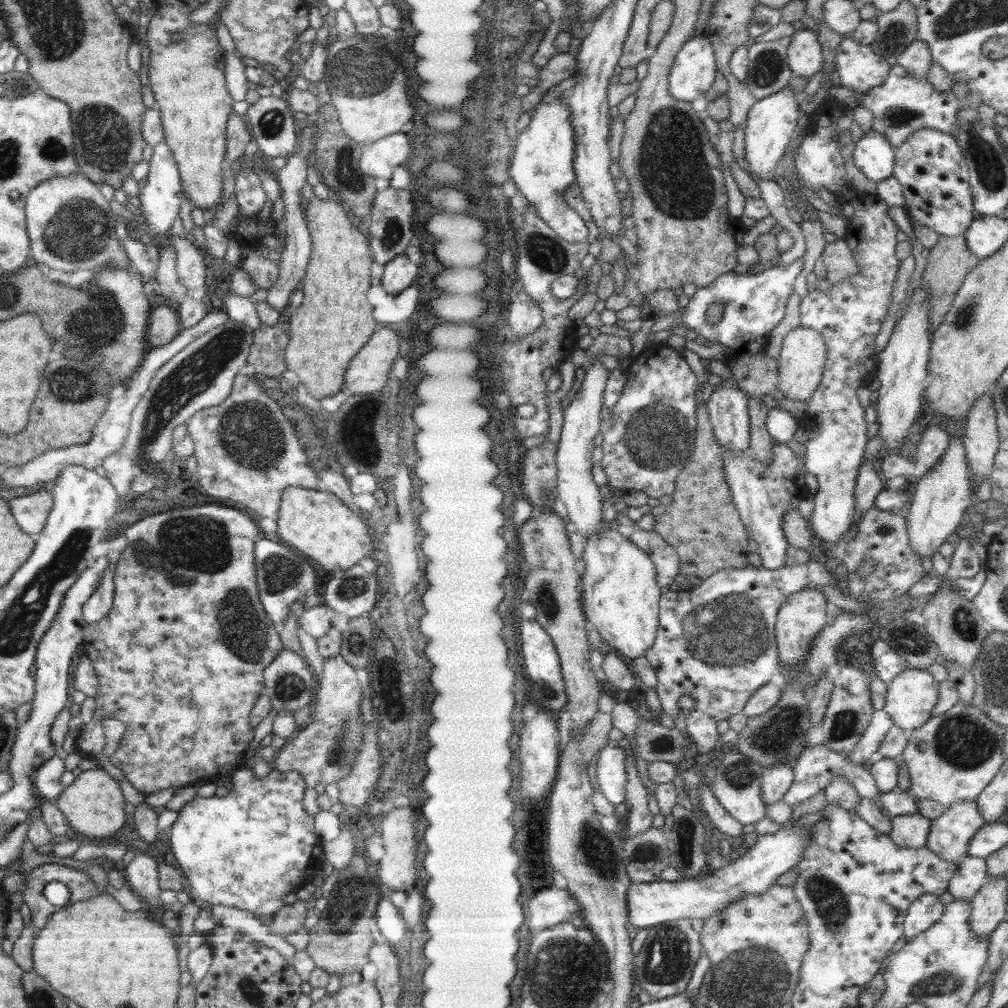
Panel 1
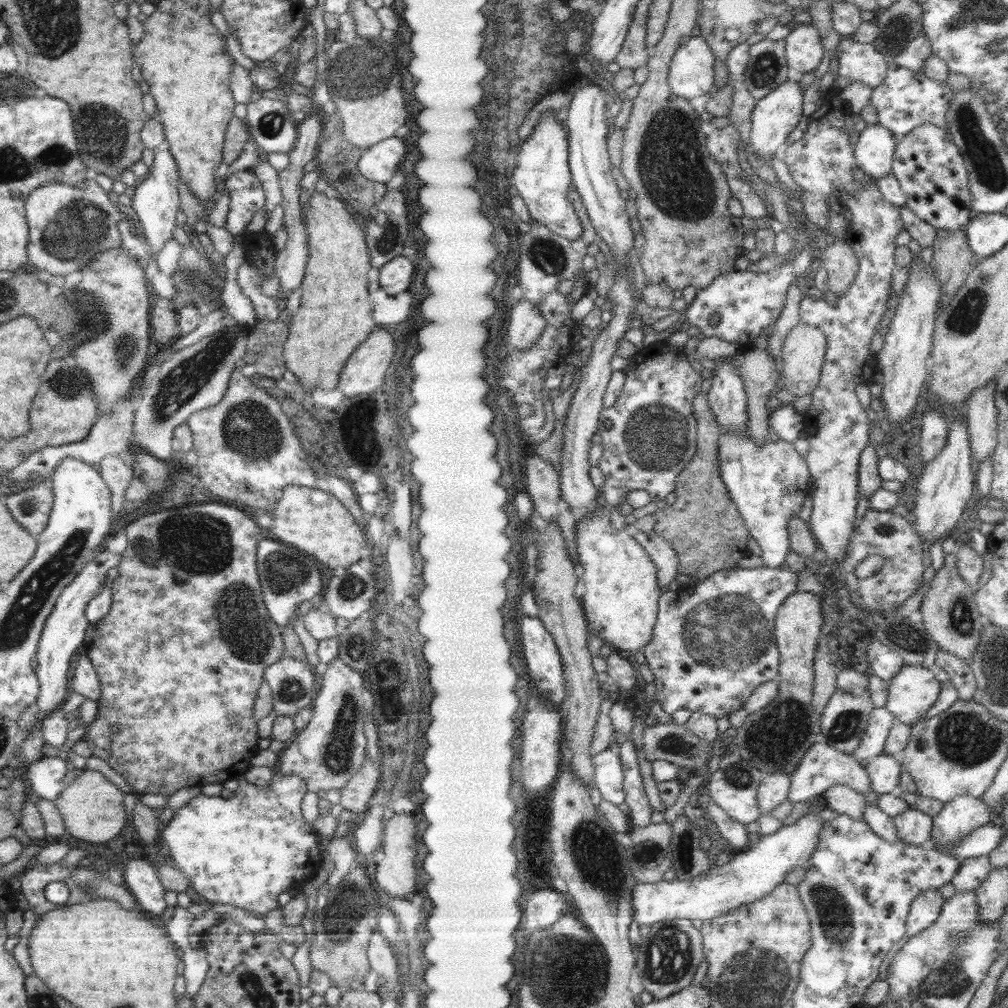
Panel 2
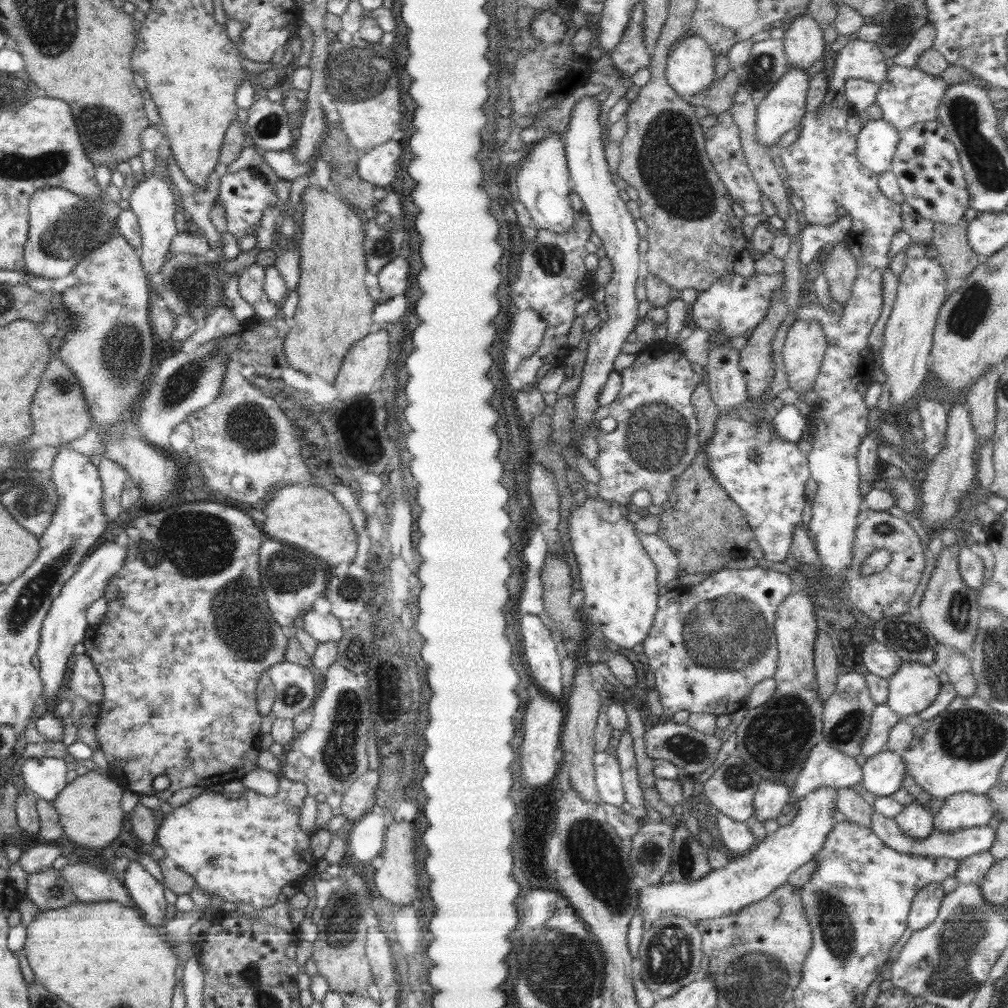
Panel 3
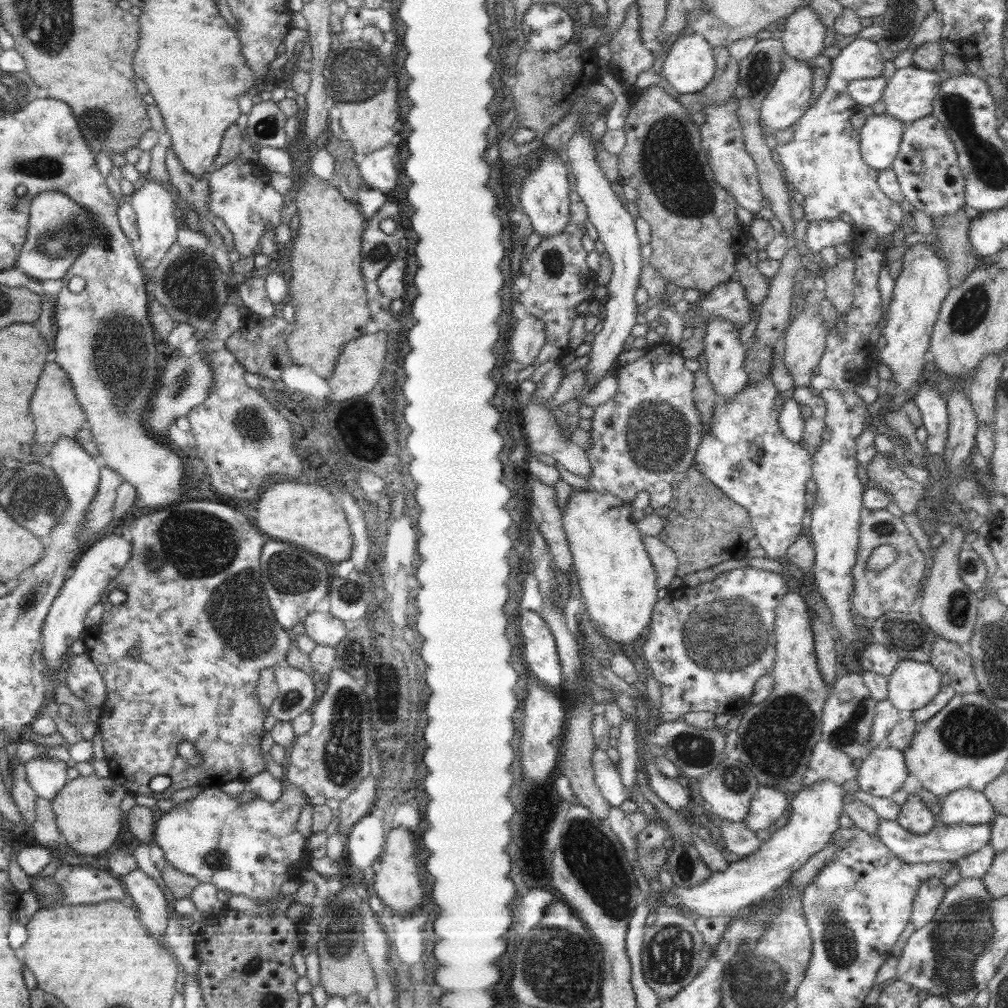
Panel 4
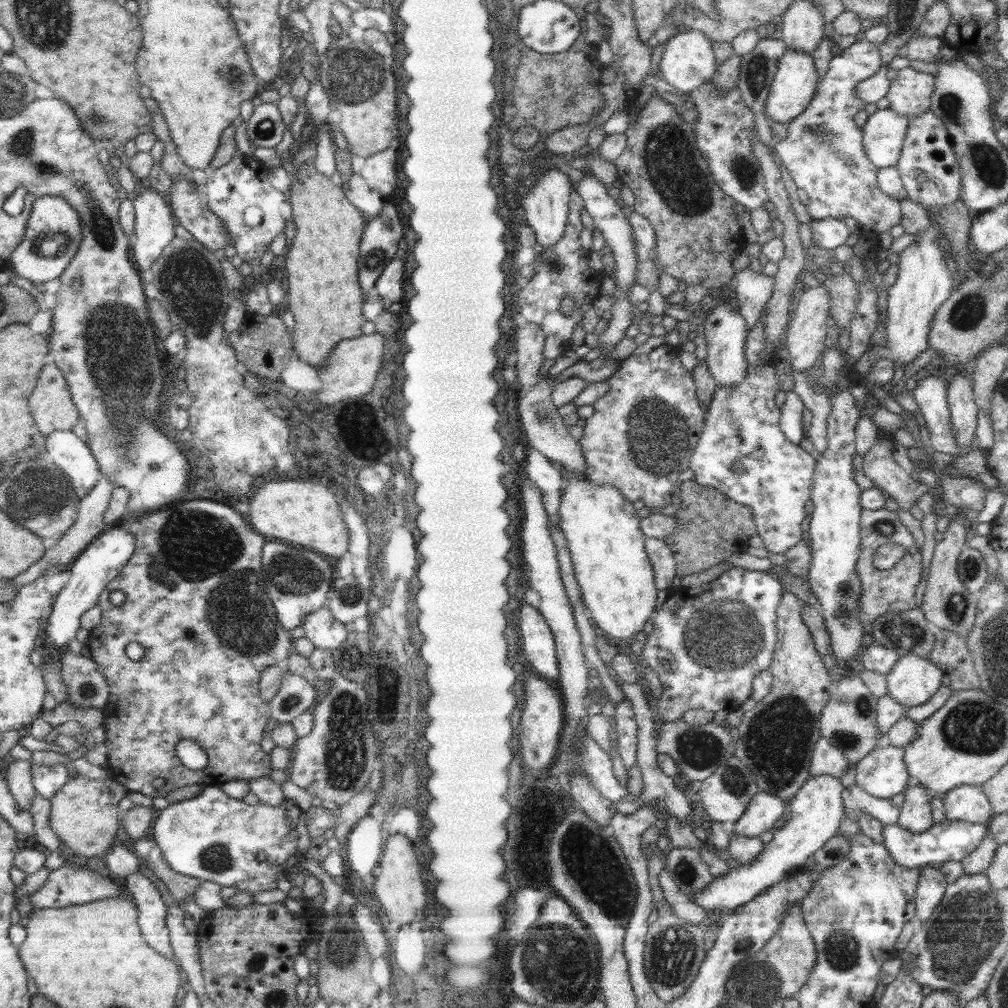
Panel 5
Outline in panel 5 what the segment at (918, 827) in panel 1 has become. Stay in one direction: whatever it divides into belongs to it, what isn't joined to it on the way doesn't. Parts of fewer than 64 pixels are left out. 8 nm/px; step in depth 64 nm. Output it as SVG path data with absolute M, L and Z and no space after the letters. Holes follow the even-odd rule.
M921 785L905 790L904 794L906 800L899 811L898 826L913 834L927 832L934 823L930 806L932 793Z

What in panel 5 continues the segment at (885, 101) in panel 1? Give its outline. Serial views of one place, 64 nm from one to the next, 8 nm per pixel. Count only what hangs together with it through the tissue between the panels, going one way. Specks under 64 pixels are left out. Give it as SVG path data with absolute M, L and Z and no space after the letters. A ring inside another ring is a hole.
M910 66L900 69L897 74L896 78L891 80L885 96L890 102L890 110L908 119L928 112L936 75L917 71Z

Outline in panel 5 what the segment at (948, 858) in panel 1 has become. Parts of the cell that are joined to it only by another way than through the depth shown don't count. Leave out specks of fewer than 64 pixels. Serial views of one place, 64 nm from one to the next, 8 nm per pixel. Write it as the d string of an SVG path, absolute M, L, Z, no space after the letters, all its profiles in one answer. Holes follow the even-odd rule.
M962 784L946 792L944 798L946 819L988 825L995 816L986 794L978 786Z

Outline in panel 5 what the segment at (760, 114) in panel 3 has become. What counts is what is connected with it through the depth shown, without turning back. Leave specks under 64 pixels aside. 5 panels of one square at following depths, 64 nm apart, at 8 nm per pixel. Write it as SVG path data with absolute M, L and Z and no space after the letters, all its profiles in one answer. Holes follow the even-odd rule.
M787 48L786 54L779 60L779 68L776 71L775 77L771 84L771 89L768 97L766 97L766 105L763 112L767 118L772 120L772 123L788 125L796 116L800 116L810 100L814 96L818 86L818 72L816 66L812 62L810 54L804 52L794 52Z

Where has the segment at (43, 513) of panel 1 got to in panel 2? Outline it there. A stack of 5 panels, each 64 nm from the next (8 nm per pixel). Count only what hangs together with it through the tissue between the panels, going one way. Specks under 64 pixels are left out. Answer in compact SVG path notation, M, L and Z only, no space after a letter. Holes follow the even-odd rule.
M46 481L2 498L16 522L31 535L40 534L48 524L54 494Z

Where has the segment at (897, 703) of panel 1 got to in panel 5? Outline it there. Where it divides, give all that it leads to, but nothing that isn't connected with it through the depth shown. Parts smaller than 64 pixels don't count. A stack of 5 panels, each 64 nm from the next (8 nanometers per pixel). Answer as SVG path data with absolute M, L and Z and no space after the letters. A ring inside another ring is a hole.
M906 654L899 656L885 677L888 693L906 709L928 702L941 687L943 675L928 658Z

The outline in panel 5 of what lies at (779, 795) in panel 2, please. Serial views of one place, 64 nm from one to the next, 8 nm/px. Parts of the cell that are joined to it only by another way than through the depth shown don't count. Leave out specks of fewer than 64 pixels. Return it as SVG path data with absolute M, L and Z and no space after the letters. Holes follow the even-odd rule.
M758 791L746 806L744 815L737 821L733 834L758 838L760 834L774 830L776 821L786 813L788 803L766 791Z

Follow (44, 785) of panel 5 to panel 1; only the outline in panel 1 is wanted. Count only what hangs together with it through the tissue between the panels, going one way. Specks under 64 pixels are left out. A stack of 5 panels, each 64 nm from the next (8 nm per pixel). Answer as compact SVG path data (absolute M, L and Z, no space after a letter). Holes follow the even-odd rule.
M56 755L52 756L36 770L32 778L34 789L44 800L49 802L58 800L60 794L65 790L65 786L61 783L64 772L64 760Z

